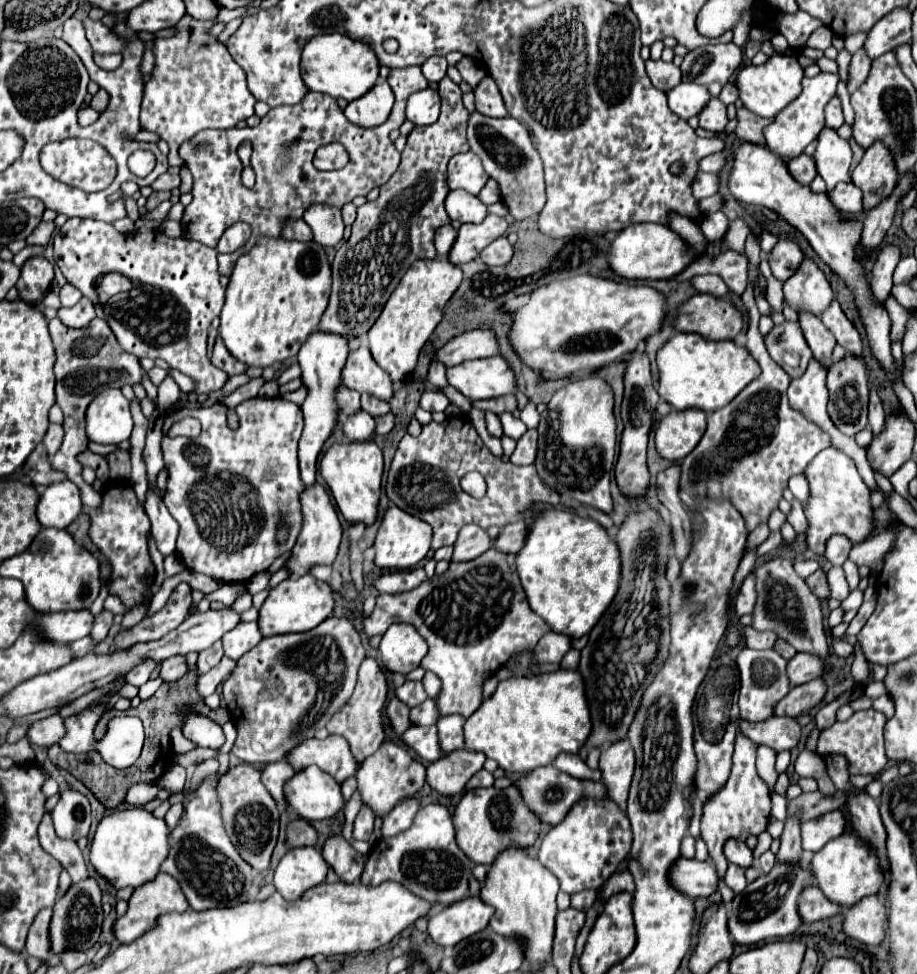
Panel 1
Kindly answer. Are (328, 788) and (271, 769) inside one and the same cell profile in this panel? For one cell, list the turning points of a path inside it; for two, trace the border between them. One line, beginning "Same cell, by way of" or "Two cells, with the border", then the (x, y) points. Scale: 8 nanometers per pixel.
Two cells, with the border (289, 808), (285, 796), (284, 787), (286, 787), (286, 783), (289, 780), (291, 780), (291, 778), (293, 778), (293, 776), (295, 776), (296, 773)

